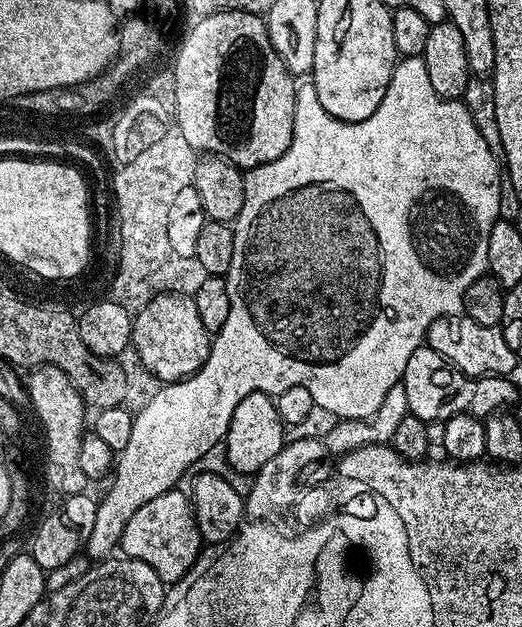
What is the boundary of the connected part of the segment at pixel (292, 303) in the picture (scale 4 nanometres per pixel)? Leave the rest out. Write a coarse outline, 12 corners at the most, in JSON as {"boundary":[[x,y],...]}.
{"boundary":[[398,59],[297,90],[244,173],[227,322],[136,409],[84,555],[247,394],[373,418],[488,273],[503,168]]}

